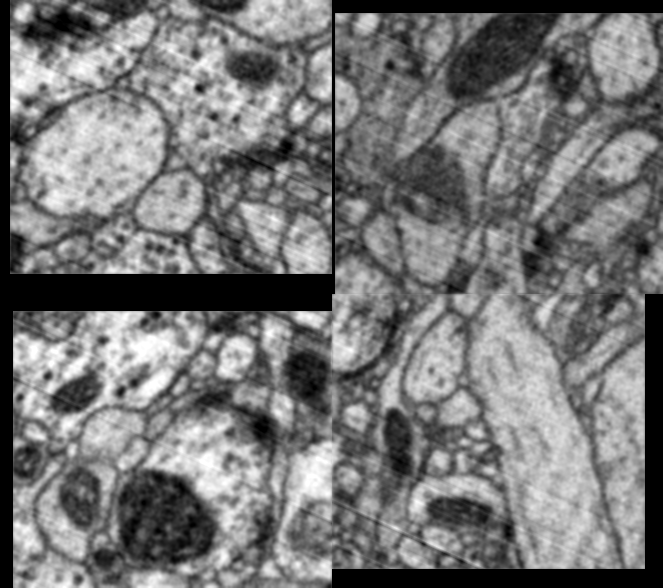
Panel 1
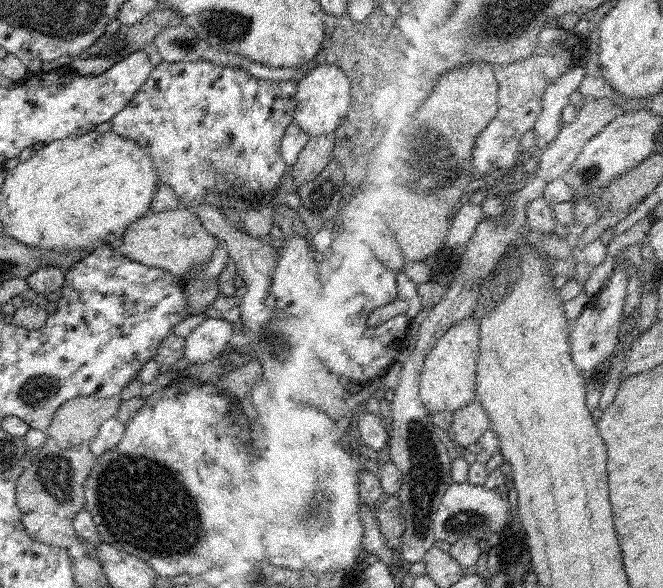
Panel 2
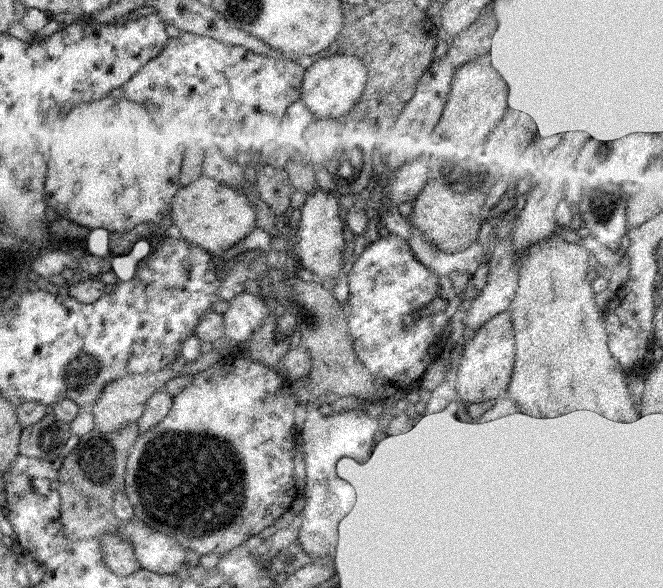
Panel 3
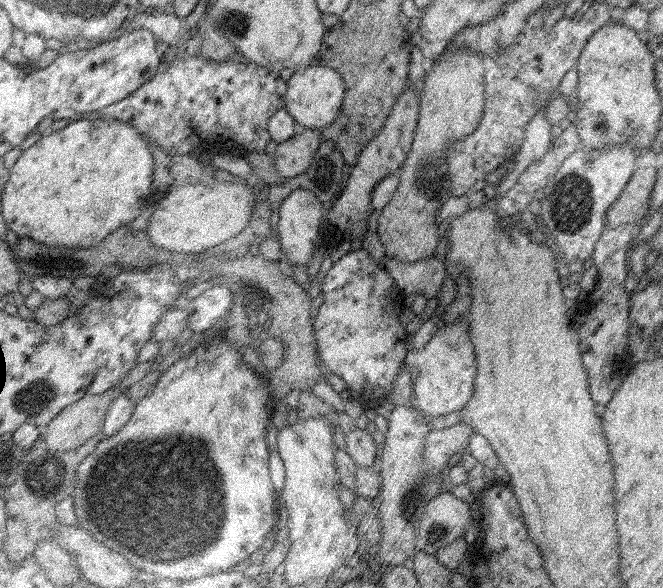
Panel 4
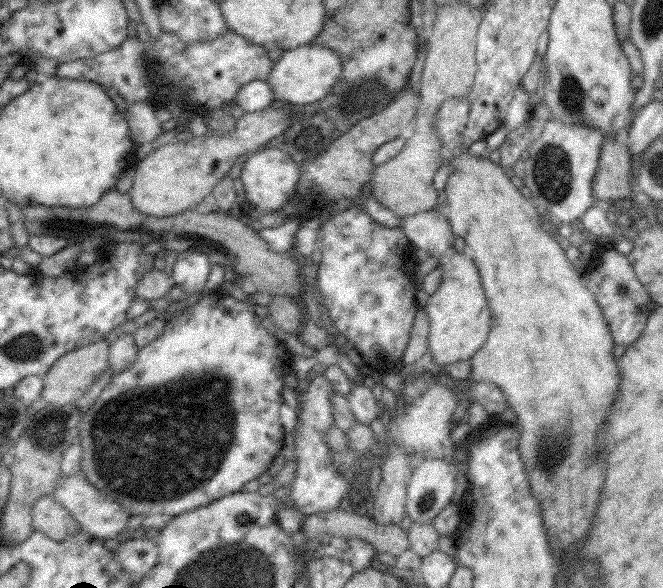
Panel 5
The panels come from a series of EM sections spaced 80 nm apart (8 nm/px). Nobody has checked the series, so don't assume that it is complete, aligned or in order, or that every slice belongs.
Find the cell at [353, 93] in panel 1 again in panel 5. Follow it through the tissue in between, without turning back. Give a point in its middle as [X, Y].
[301, 79]

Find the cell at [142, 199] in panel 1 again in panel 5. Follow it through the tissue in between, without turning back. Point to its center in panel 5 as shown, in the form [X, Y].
[176, 177]

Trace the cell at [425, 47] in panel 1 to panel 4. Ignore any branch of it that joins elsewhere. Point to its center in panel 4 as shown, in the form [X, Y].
[451, 8]

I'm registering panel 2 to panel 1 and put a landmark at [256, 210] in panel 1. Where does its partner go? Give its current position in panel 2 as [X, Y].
[255, 250]

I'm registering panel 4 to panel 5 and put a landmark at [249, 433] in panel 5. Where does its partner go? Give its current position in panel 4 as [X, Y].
[242, 498]

